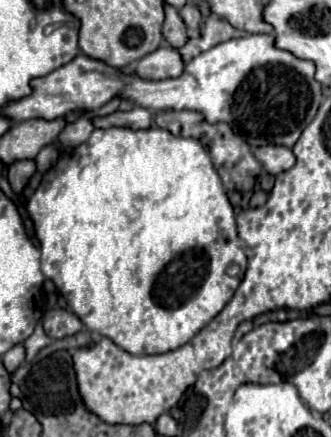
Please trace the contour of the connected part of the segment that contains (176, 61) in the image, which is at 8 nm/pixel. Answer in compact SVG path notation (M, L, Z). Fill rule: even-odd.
M158 48L138 62L138 76L146 80L178 78L184 72L184 60L174 48Z

